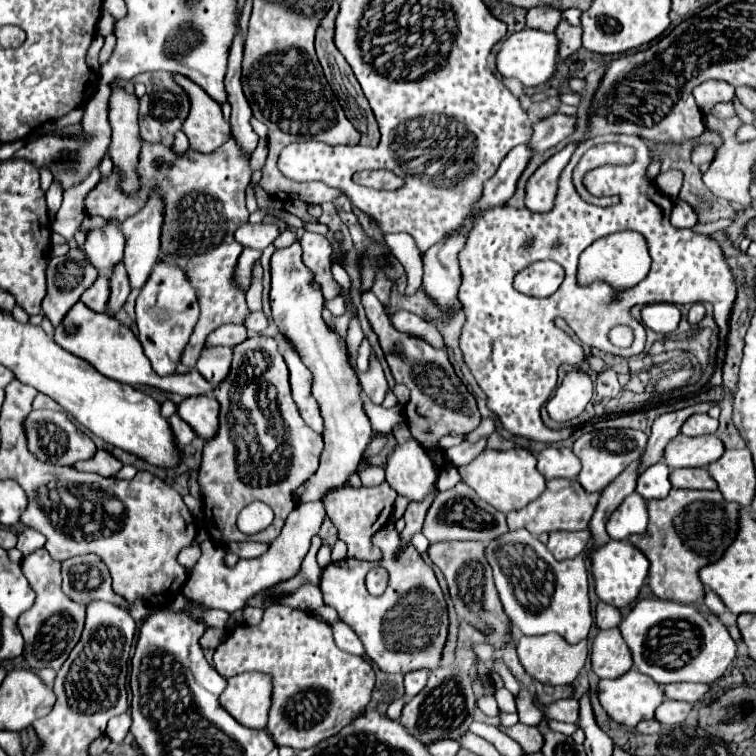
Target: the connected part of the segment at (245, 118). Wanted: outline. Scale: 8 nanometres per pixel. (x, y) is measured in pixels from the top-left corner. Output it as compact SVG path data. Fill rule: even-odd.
M237 32L233 46L229 50L229 70L225 76L225 90L227 90L227 100L231 104L229 124L231 124L233 138L235 138L235 142L239 142L241 150L245 154L249 154L255 150L259 136L251 128L249 120L253 118L253 114L251 114L249 102L241 90L241 58L243 58L243 38Z

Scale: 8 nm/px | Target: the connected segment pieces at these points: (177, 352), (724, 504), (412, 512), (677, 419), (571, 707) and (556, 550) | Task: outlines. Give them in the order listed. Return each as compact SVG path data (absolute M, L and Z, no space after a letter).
M157 262L147 280L147 286L141 288L141 294L139 294L137 306L135 306L135 314L137 314L137 328L139 328L137 338L143 344L145 356L151 360L153 370L159 376L173 374L175 366L181 358L181 352L183 352L185 344L189 342L193 326L199 318L195 288L187 282L185 274L177 266Z
M671 488L667 498L647 500L647 532L629 538L651 562L649 588L657 598L691 604L703 598L705 590L699 580L699 568L719 560L737 534L737 512L741 506L727 502L719 490L677 490Z
M433 490L423 502L409 502L409 506L407 506L405 514L403 514L403 520L407 522L407 526L405 526L405 530L401 532L401 538L403 538L405 542L409 542L415 532L421 532L421 526L423 526L423 520L425 520L425 512L427 512L427 508L431 506L435 494L437 494L437 492Z
M701 402L701 404L693 404L689 408L677 410L677 412L667 412L661 414L655 422L653 422L653 432L649 436L647 442L647 450L643 454L643 468L639 472L643 472L647 466L657 464L659 460L663 460L663 448L669 444L671 438L675 438L679 434L679 428L683 426L683 422L697 414L697 412L707 412L711 406L715 406L715 402Z
M534 696L535 705L542 710L547 717L555 718L557 721L575 724L579 720L579 702L573 698L555 701L548 706L541 705Z
M581 530L581 532L551 532L547 548L555 556L555 560L575 558L585 548L589 536L591 534L587 530Z

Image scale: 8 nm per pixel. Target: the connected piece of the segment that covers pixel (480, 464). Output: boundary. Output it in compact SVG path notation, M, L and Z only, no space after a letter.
M487 448L469 464L459 466L457 470L459 470L461 480L467 482L467 486L471 486L481 500L491 504L499 512L507 514L511 510L519 510L527 506L545 490L545 478L539 474L535 464L537 464L537 458L525 448L513 448L513 450Z

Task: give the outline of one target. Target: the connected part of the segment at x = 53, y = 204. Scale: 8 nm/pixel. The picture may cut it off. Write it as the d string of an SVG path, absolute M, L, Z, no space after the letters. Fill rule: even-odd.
M53 182L47 190L47 206L49 206L49 214L55 214L61 206L63 200L63 188L59 186L59 182Z

